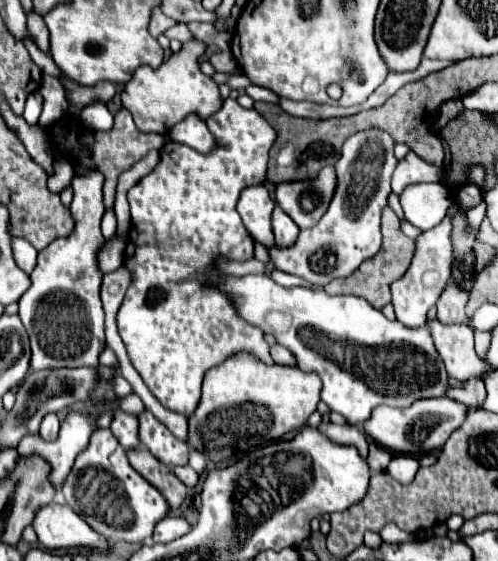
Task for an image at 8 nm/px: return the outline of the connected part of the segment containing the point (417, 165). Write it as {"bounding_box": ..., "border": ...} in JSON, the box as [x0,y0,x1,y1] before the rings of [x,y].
{"bounding_box":[393,152,443,196],"border":[[[407,152],[403,160],[399,160],[397,170],[393,174],[393,192],[399,196],[405,186],[419,184],[419,182],[439,182],[443,176],[443,168],[435,166],[423,158],[419,158],[415,152]]]}

